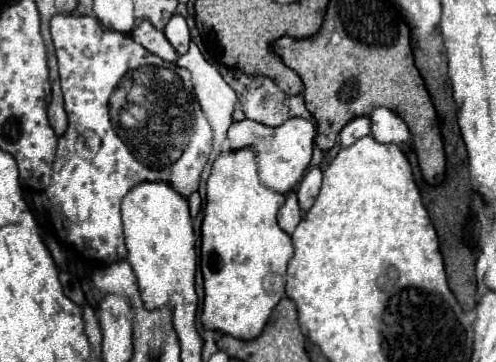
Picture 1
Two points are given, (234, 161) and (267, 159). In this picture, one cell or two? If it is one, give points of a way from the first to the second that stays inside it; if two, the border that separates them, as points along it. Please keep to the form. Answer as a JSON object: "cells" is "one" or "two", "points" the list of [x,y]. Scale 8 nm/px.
{"cells":"two","points":[[233,150],[242,149],[242,147],[252,147],[256,154],[258,175],[262,185],[278,193],[285,194]]}

